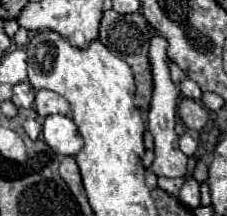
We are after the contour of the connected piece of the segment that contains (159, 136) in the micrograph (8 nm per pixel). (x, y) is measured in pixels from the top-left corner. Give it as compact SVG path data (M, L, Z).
M152 30L152 42L150 42L150 64L152 64L152 76L154 76L154 94L152 94L152 102L150 102L150 110L148 110L148 130L154 136L154 162L150 166L150 170L156 176L168 176L168 178L182 178L186 176L186 162L188 158L180 152L178 148L178 134L174 132L174 122L176 122L176 104L178 104L178 90L170 80L170 70L166 66L168 56L166 56L166 40L162 36L158 36Z

